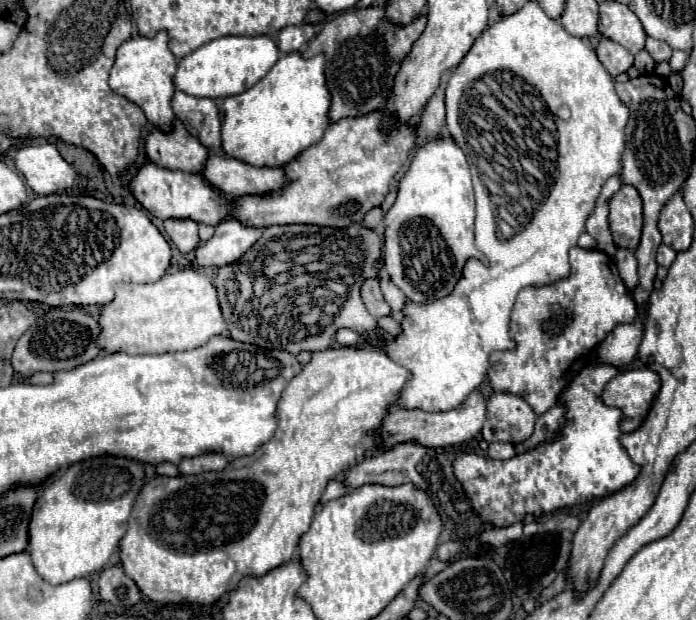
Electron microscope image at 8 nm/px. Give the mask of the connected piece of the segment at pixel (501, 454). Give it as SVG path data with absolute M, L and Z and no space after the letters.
M491 443L489 444L487 455L496 460L506 460L514 457L514 445L512 443Z

